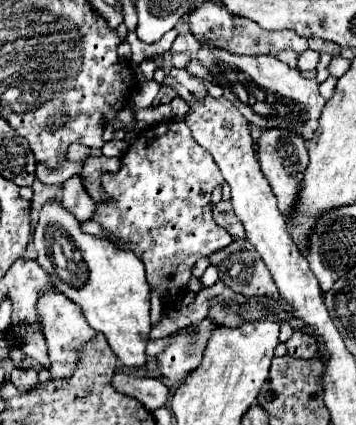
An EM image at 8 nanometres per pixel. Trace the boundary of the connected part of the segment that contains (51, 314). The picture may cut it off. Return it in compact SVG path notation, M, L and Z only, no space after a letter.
M49 289L47 293L41 293L41 297L37 299L37 317L39 317L41 329L43 329L43 335L47 341L51 377L69 377L75 367L75 349L79 349L85 341L91 339L93 329L85 321L81 309L71 299L67 299L63 293L59 293L57 289Z

